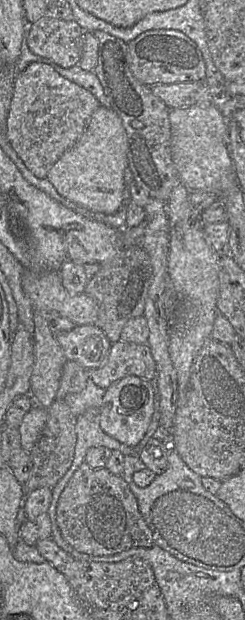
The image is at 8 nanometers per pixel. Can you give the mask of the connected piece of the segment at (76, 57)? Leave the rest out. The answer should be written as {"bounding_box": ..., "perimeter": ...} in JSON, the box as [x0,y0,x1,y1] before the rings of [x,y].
{"bounding_box":[27,17,85,68],"perimeter":[[[42,17],[28,25],[27,44],[36,55],[70,68],[79,64],[85,30],[75,21]]]}

